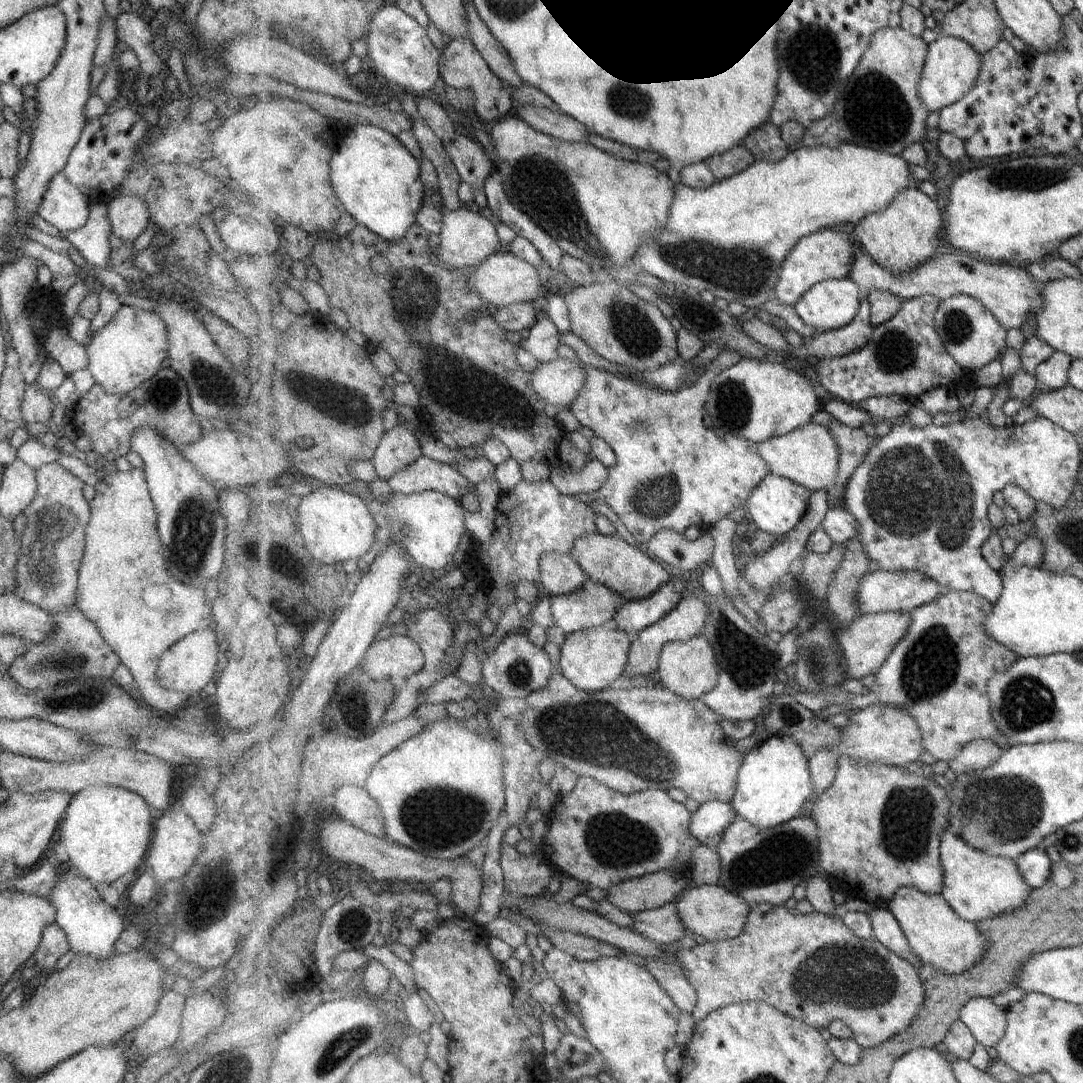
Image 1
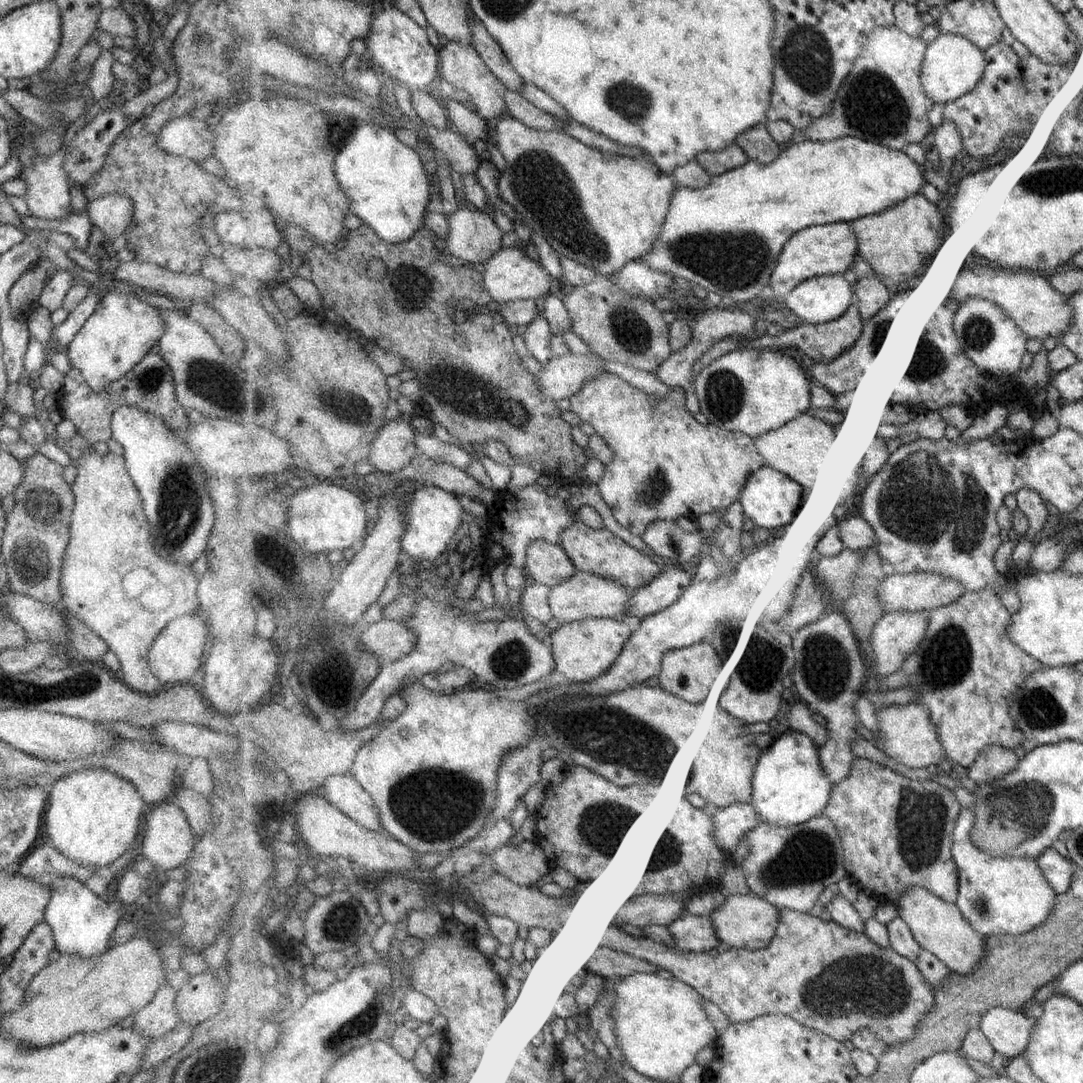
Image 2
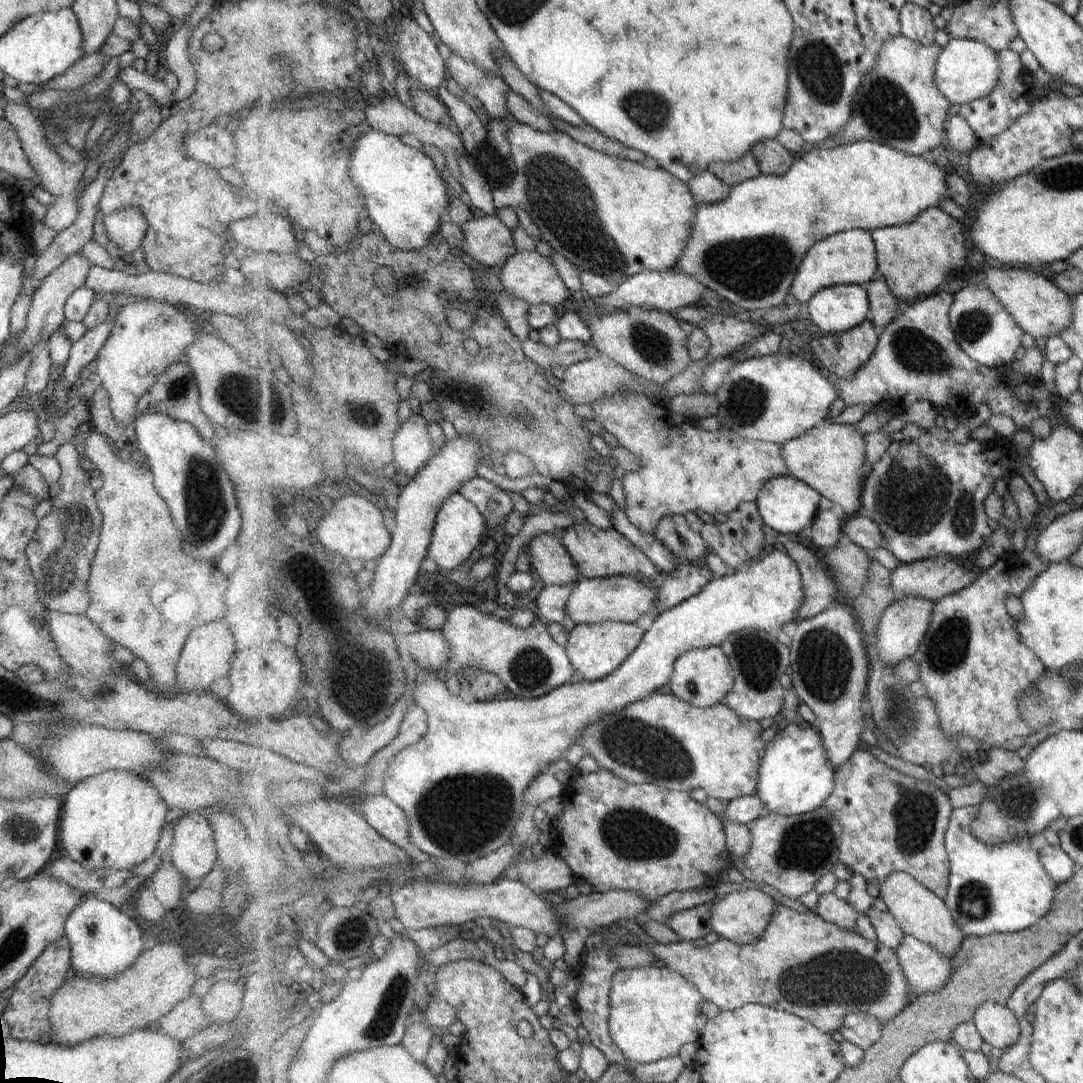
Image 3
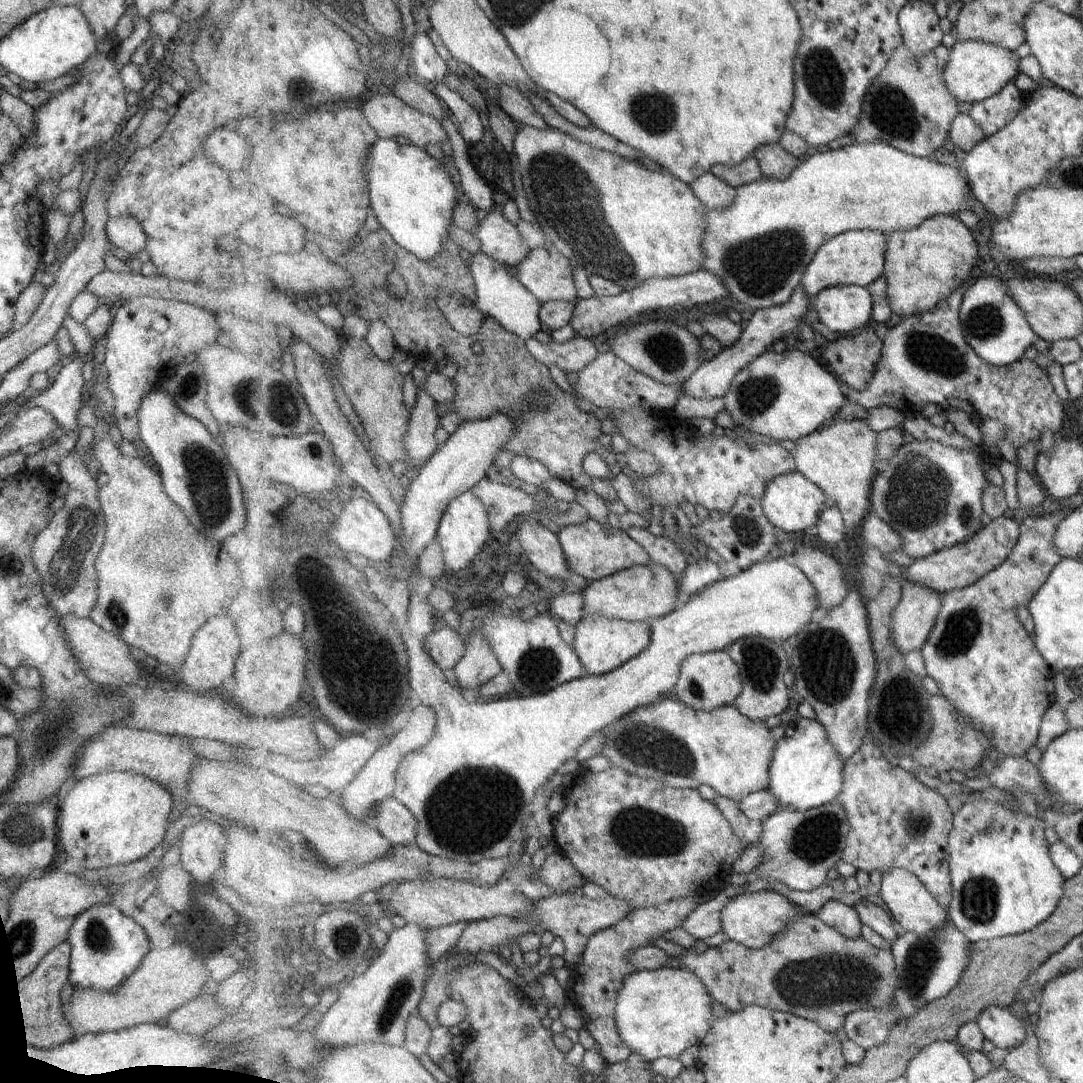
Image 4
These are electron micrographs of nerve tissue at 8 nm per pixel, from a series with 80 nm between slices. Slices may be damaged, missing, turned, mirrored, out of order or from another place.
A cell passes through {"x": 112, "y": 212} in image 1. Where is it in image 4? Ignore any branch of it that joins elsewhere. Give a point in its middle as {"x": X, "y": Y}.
{"x": 126, "y": 233}

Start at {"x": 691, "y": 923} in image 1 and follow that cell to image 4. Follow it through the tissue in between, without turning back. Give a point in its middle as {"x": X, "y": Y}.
{"x": 757, "y": 920}

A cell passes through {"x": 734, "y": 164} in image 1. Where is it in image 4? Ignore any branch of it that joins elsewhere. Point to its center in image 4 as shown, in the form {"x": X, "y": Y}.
{"x": 751, "y": 172}

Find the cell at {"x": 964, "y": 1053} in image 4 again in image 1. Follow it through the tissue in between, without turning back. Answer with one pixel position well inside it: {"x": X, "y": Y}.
{"x": 926, "y": 1080}

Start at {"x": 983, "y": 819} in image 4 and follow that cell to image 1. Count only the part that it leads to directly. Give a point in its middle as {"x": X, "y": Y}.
{"x": 979, "y": 887}

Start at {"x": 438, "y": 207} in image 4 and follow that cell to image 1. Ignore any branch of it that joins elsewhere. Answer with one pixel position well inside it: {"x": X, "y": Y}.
{"x": 380, "y": 181}

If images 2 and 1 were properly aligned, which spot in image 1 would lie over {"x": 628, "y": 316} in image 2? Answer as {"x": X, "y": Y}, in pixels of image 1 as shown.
{"x": 640, "y": 323}

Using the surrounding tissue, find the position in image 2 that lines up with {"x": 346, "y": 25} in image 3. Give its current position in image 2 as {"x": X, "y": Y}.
{"x": 341, "y": 22}

